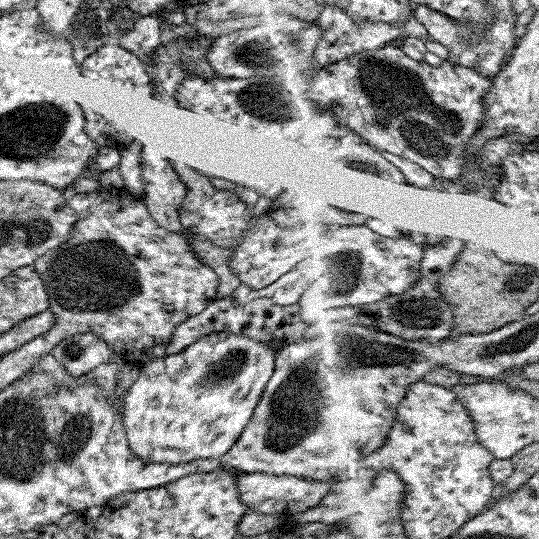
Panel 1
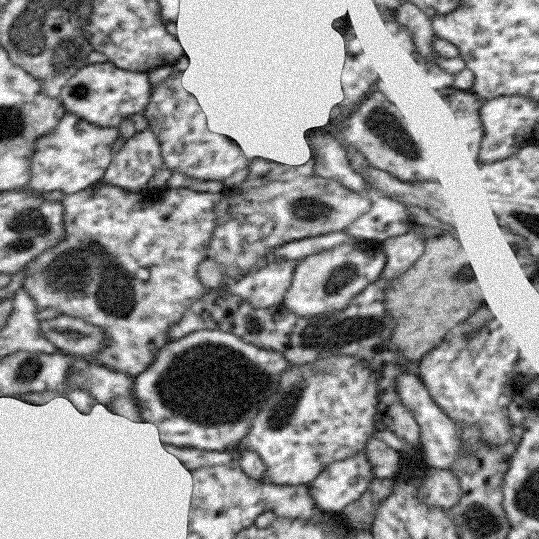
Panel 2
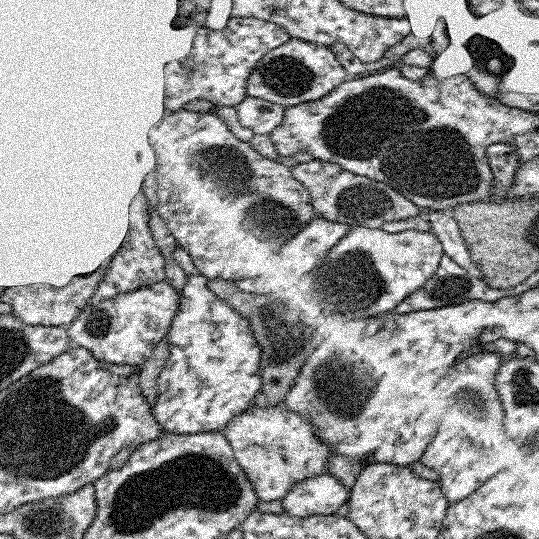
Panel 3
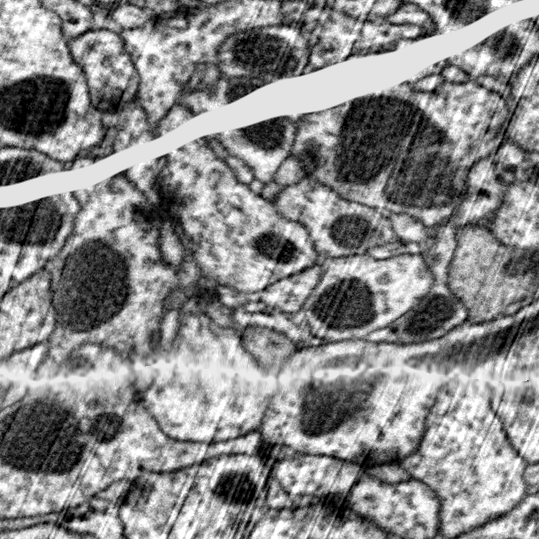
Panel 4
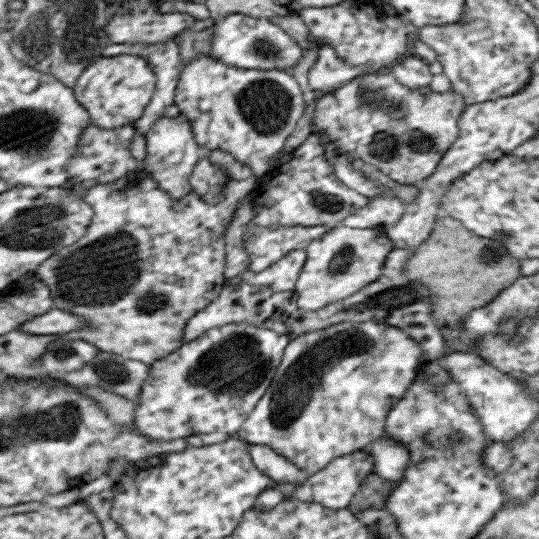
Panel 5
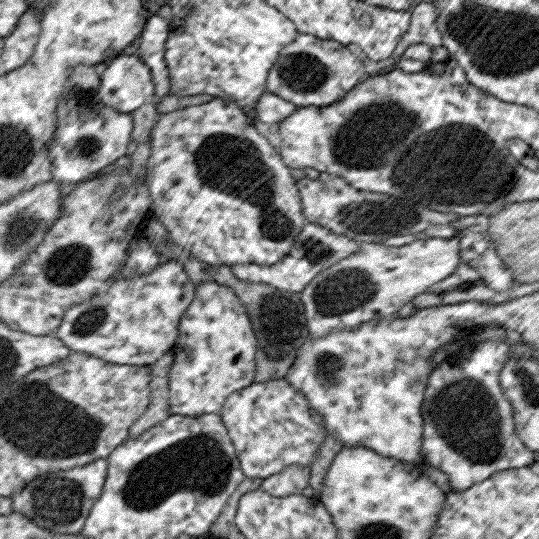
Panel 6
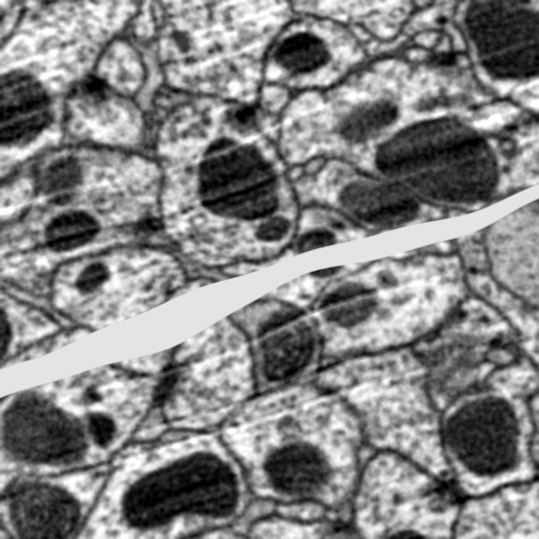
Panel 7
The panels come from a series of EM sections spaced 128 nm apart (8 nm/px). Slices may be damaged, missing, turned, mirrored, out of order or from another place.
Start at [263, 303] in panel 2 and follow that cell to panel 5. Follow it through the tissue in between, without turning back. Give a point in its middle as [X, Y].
[283, 275]

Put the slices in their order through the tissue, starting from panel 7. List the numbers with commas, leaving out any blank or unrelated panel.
7, 6, 3, 4, 1, 5, 2

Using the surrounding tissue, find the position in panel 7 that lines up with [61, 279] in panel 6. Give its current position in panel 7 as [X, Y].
[63, 245]

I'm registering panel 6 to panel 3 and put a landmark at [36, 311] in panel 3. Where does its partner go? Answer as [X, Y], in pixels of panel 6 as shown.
[17, 324]

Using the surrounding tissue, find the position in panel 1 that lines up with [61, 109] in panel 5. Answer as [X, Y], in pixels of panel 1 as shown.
[55, 107]

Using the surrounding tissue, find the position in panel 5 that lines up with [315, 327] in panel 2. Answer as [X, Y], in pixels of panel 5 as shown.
[327, 303]

